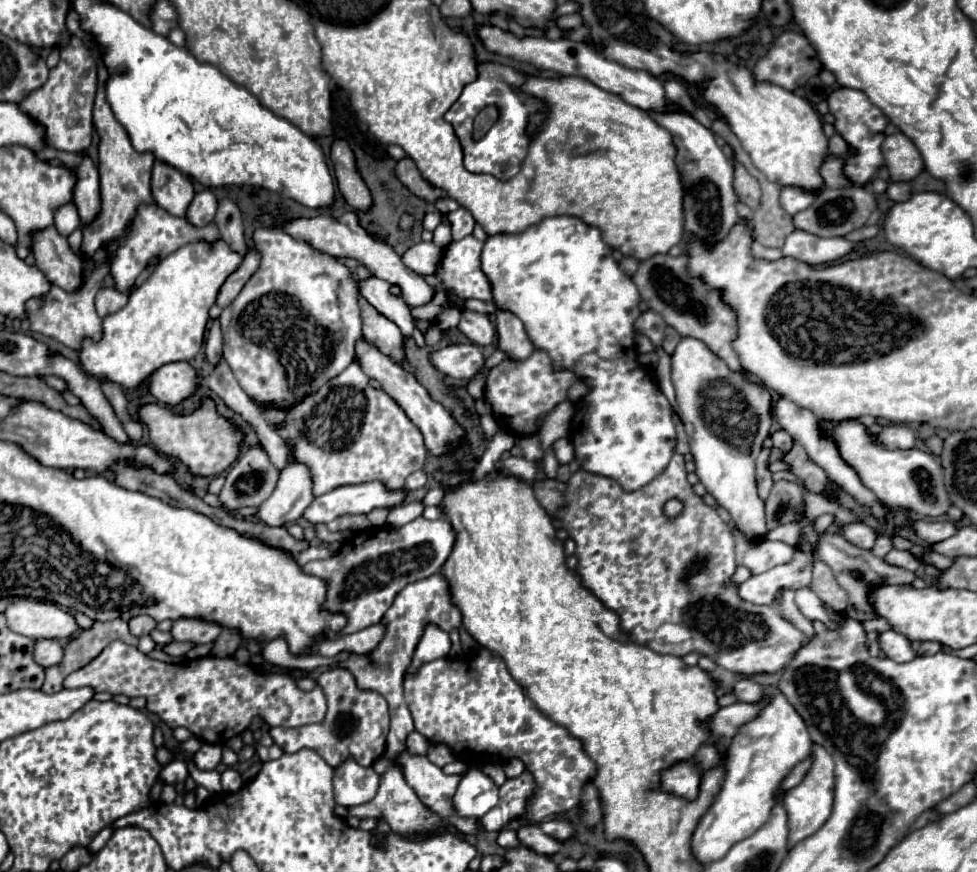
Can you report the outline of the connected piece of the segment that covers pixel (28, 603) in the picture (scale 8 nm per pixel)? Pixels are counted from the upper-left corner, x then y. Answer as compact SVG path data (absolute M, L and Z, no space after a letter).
M15 597L3 615L9 629L29 639L69 639L77 631L73 615L51 601Z

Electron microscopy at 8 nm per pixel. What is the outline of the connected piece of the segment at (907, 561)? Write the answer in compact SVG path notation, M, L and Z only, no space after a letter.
M891 549L885 557L883 557L889 565L897 565L897 567L903 567L907 571L917 571L921 567L921 563L909 553L909 551L899 551L899 549Z

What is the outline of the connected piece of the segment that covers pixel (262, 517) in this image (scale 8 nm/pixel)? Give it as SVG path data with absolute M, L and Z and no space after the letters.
M287 443L287 465L281 469L279 485L271 497L259 505L255 517L267 527L283 527L297 521L313 497L309 467L291 455Z

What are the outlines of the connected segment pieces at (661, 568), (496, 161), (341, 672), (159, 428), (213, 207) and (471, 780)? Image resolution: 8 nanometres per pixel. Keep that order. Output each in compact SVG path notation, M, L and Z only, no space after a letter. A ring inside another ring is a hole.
M675 453L669 467L659 477L633 493L623 491L621 485L609 477L599 477L583 469L571 475L569 481L549 479L541 469L537 479L533 481L533 491L541 507L553 519L559 519L563 523L563 529L575 541L575 557L579 559L577 573L581 577L581 585L585 585L585 589L589 589L607 609L619 615L621 633L631 637L631 641L647 645L657 653L669 653L677 657L695 651L699 655L711 657L717 665L737 675L781 671L791 661L793 653L807 643L807 637L789 621L785 621L773 605L753 605L737 597L739 585L731 581L731 575L737 569L735 537L731 533L731 525L727 525L713 507L705 505L701 497L693 493L687 481L683 455ZM669 499L679 499L683 503L683 511L673 519L665 517L663 513L663 505ZM675 623L683 623L697 635L703 635L704 643L685 641L671 645L676 639L655 637L657 627L672 626Z
M481 63L479 65L479 79L475 83L465 85L459 101L447 111L445 121L449 121L455 127L455 133L459 137L461 145L463 145L465 169L467 171L471 171L471 173L491 173L499 179L509 179L519 171L521 161L525 159L527 147L531 143L531 137L525 133L527 117L535 111L545 109L545 105L539 99L533 99L525 93L515 93L513 91L515 87L523 85L523 81L525 81L525 75L521 75L513 67L497 65L497 63ZM487 105L495 105L499 109L499 119L487 131L487 135L475 143L473 121L475 121L477 113Z
M331 669L317 677L317 685L327 697L327 713L321 723L303 727L273 727L269 733L273 741L285 751L295 753L303 747L315 749L331 767L337 767L347 757L353 757L359 765L371 767L377 757L385 751L385 737L389 731L389 709L387 701L373 691L359 689L355 677L347 669Z
M205 401L205 405L191 415L175 415L169 409L159 407L157 403L143 405L141 419L151 431L151 443L155 445L155 449L183 461L195 475L215 477L223 473L229 465L233 465L241 453L239 431L233 427L231 421L227 421L215 411L213 401Z
M203 189L191 201L187 209L187 221L197 227L203 227L213 221L213 213L217 213L217 199L209 189Z
M479 769L467 771L453 795L453 811L457 817L481 819L499 801L497 785Z

